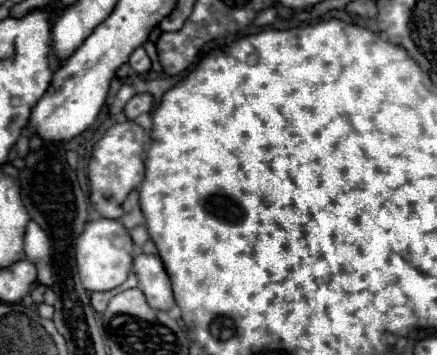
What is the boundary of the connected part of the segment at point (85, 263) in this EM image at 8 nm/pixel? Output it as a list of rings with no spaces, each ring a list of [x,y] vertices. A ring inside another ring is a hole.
[[[100,218],[86,224],[84,232],[76,240],[76,264],[78,264],[78,276],[82,280],[82,286],[88,292],[96,292],[96,290],[104,292],[120,286],[132,268],[132,252],[134,252],[134,244],[122,222]]]

